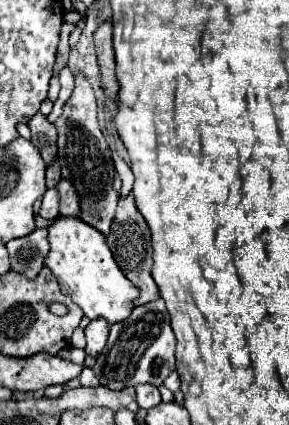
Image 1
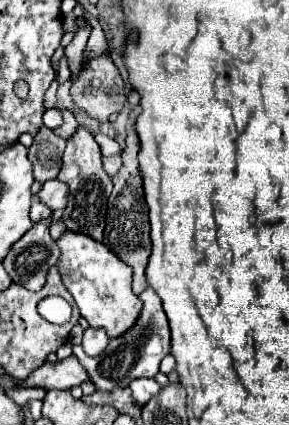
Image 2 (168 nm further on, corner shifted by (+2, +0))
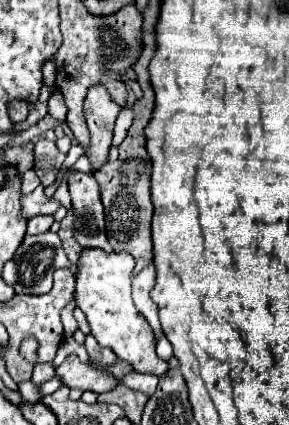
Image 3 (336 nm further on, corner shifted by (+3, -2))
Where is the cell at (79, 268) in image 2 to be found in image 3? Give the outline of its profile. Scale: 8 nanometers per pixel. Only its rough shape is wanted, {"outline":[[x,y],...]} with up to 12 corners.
{"outline":[[80,254],[76,304],[100,346],[162,376],[130,294],[134,258]]}

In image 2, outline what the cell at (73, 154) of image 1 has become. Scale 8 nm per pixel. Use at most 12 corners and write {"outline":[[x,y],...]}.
{"outline":[[87,126],[67,138],[57,176],[63,222],[103,240],[113,182]]}

